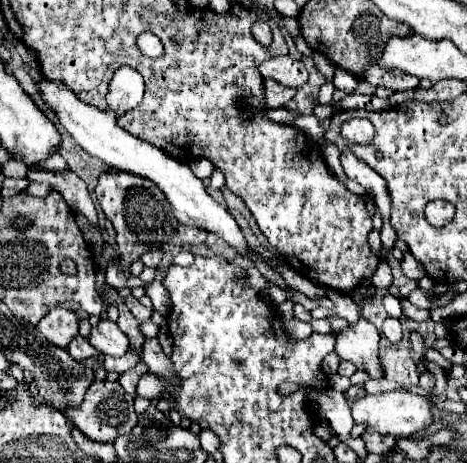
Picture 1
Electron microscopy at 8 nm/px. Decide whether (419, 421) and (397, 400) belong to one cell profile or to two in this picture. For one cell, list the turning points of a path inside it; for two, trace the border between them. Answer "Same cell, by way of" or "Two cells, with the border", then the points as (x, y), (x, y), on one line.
Same cell, by way of (404, 412)

